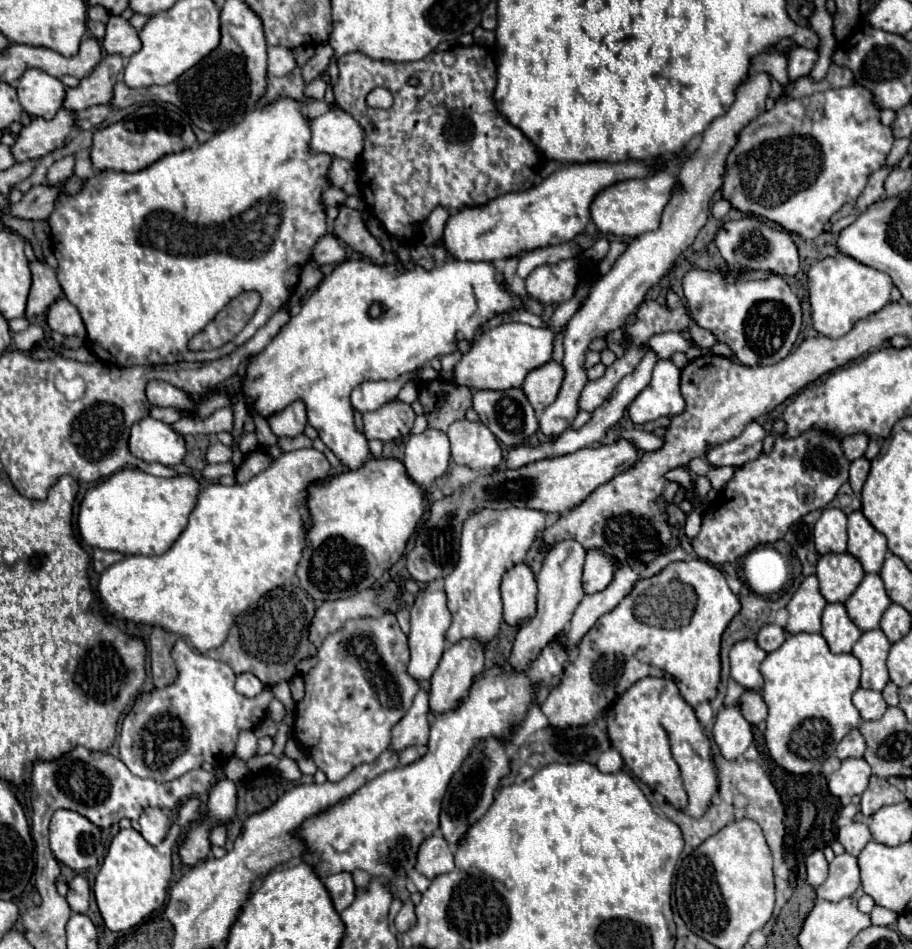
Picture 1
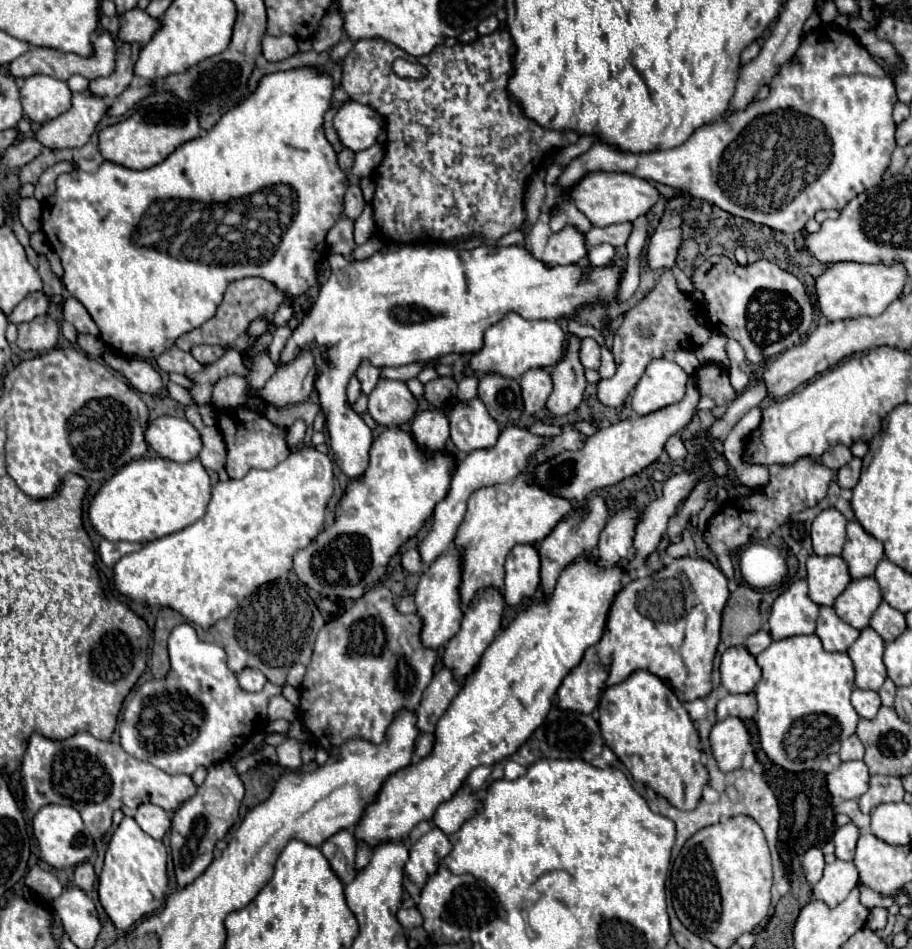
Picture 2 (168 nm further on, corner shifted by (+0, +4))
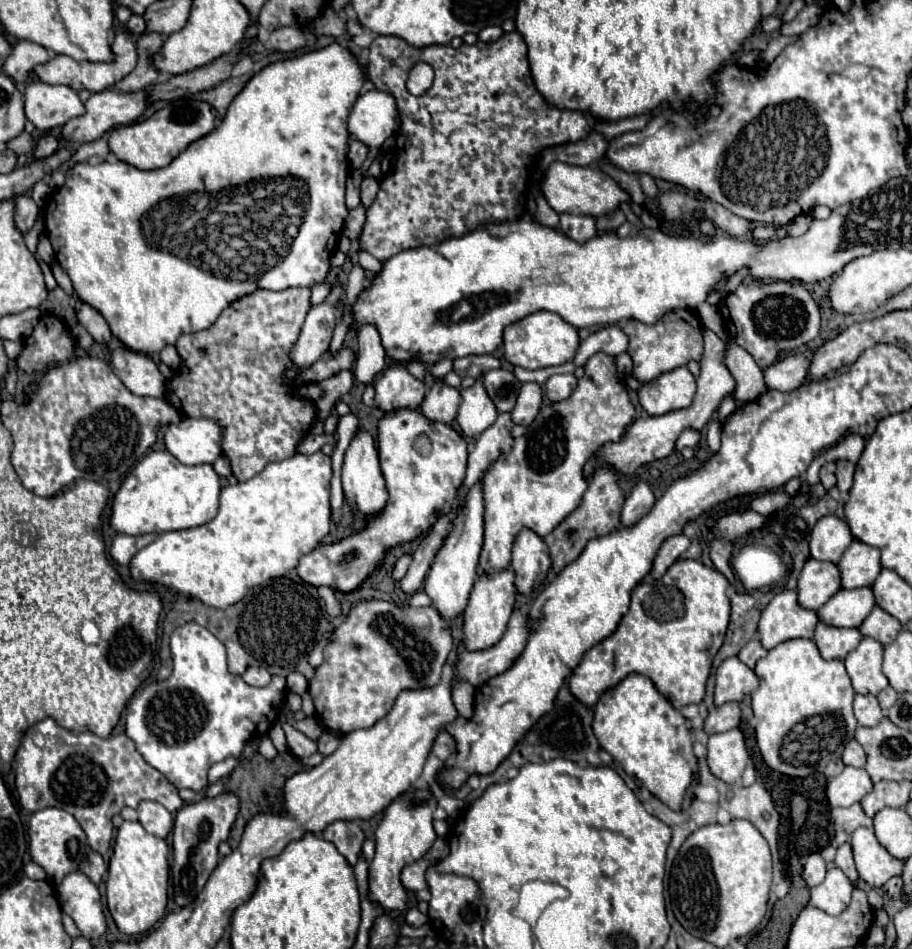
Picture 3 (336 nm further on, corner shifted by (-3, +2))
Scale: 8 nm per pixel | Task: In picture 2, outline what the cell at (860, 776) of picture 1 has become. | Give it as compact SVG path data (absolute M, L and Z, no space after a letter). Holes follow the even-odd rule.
M862 760L842 762L836 772L830 772L826 776L826 780L832 796L854 800L868 790L868 766Z

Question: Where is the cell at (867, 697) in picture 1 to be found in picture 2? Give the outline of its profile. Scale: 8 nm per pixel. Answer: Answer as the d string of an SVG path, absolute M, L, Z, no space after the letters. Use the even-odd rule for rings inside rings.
M854 688L852 692L852 706L854 710L858 712L860 718L866 718L866 720L872 720L876 716L876 712L880 710L880 696L878 692L874 690L860 690L860 688Z

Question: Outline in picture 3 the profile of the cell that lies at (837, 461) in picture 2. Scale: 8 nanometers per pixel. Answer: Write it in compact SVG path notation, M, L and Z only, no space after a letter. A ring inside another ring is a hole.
M827 462L827 464L823 464L821 466L821 484L829 490L831 486L835 486L835 482L837 482L837 478L835 478L835 462Z

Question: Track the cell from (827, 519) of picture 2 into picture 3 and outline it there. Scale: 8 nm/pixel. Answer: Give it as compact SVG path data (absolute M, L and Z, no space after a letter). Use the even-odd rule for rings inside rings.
M827 514L813 528L813 558L837 564L851 542L849 524L835 514Z

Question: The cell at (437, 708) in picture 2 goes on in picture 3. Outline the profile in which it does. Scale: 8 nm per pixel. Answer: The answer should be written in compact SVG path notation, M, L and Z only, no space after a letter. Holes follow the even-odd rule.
M515 610L503 638L479 652L463 652L455 664L455 680L465 680L471 686L485 684L489 678L505 672L523 652L527 642L527 612Z

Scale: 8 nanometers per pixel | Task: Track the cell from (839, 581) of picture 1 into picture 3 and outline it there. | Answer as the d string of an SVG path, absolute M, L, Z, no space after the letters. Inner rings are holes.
M809 558L797 582L799 604L817 612L837 590L841 590L841 574L837 564Z

